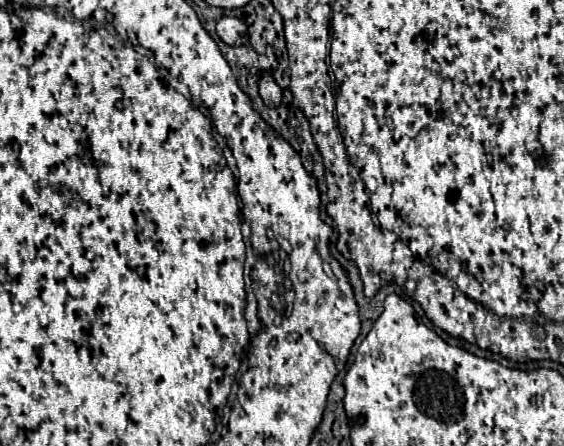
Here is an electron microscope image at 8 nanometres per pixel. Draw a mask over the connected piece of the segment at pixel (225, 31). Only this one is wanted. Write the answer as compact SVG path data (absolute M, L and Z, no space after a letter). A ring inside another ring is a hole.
M223 16L217 22L217 34L229 46L241 46L241 44L249 42L247 24L241 18L235 18L235 16Z

